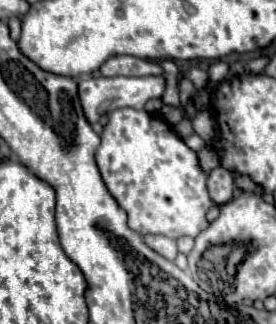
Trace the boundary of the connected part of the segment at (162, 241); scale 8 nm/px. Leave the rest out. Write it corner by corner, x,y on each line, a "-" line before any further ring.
149,234
149,236
145,236
145,244
167,260
175,260
175,256
177,256
177,242
167,236
151,236

